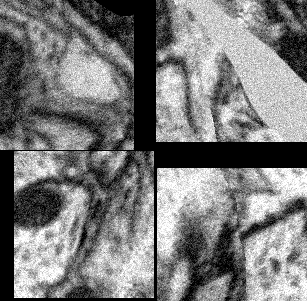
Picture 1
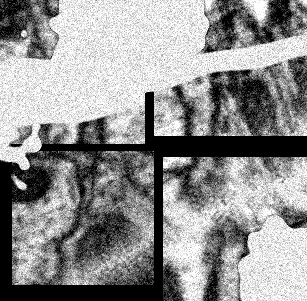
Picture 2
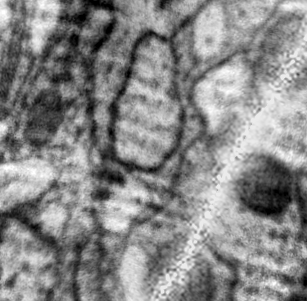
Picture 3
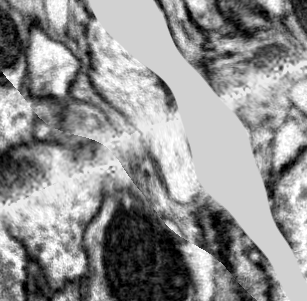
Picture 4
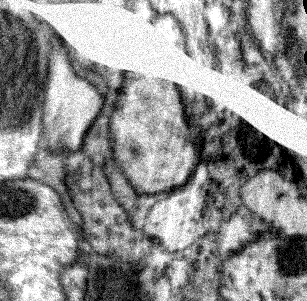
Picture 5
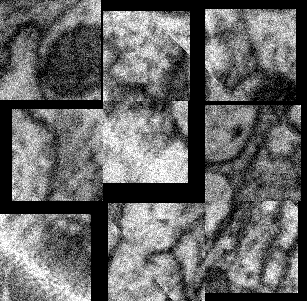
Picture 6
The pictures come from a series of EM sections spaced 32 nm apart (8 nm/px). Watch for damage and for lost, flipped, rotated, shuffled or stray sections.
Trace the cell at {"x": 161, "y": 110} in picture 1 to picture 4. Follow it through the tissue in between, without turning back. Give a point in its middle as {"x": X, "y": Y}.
{"x": 133, "y": 86}

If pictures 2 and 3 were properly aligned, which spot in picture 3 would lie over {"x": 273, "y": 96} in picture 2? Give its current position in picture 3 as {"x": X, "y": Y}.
{"x": 29, "y": 108}

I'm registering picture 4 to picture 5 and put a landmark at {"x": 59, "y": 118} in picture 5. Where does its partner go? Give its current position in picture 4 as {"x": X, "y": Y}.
{"x": 41, "y": 66}

